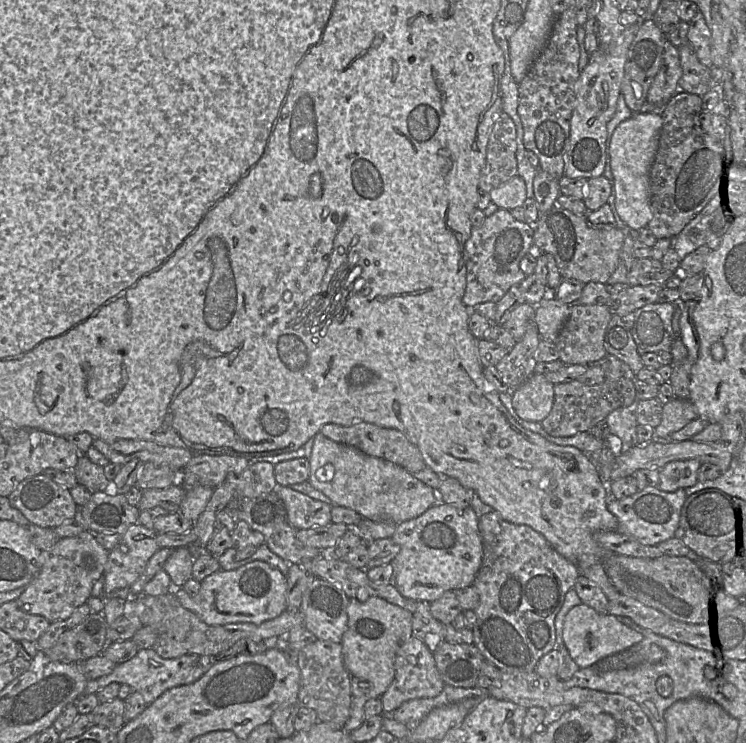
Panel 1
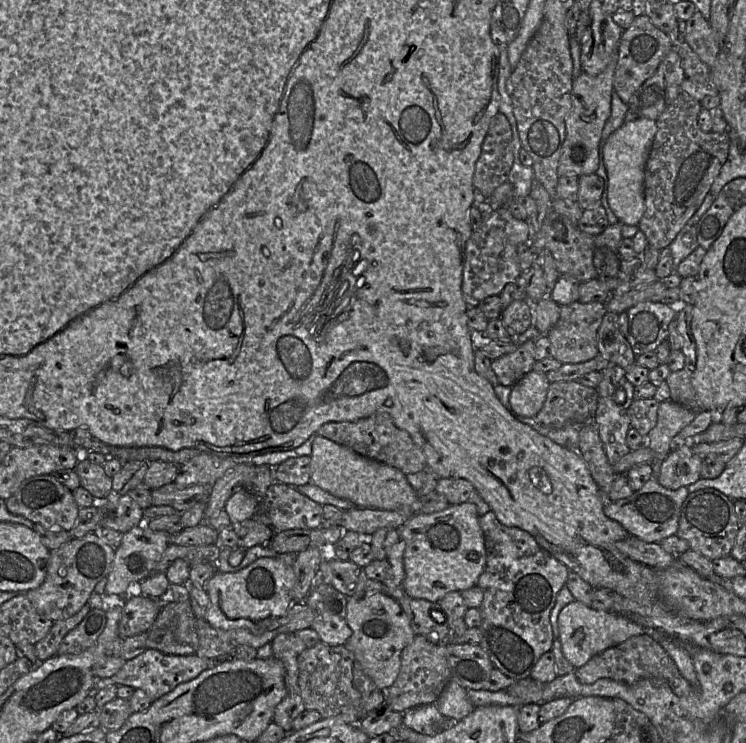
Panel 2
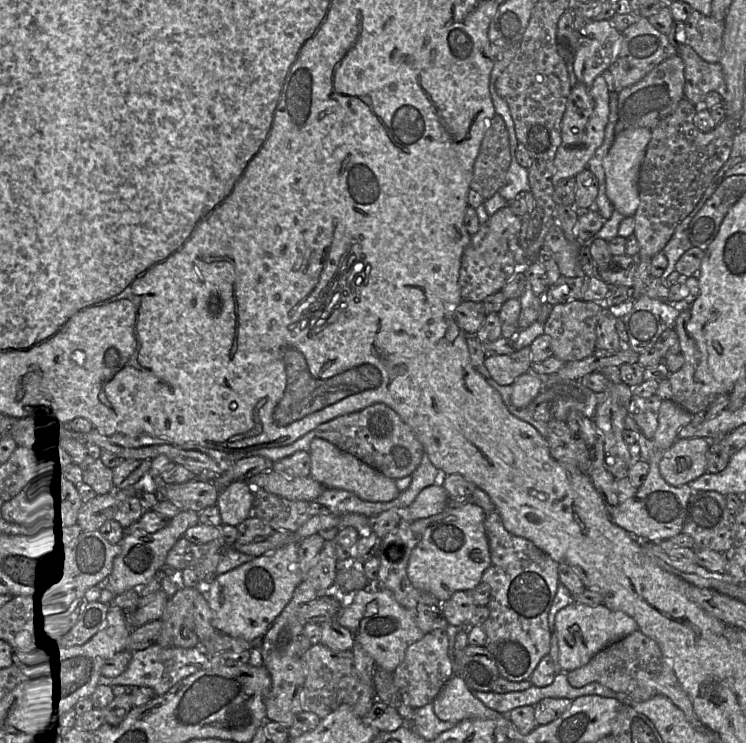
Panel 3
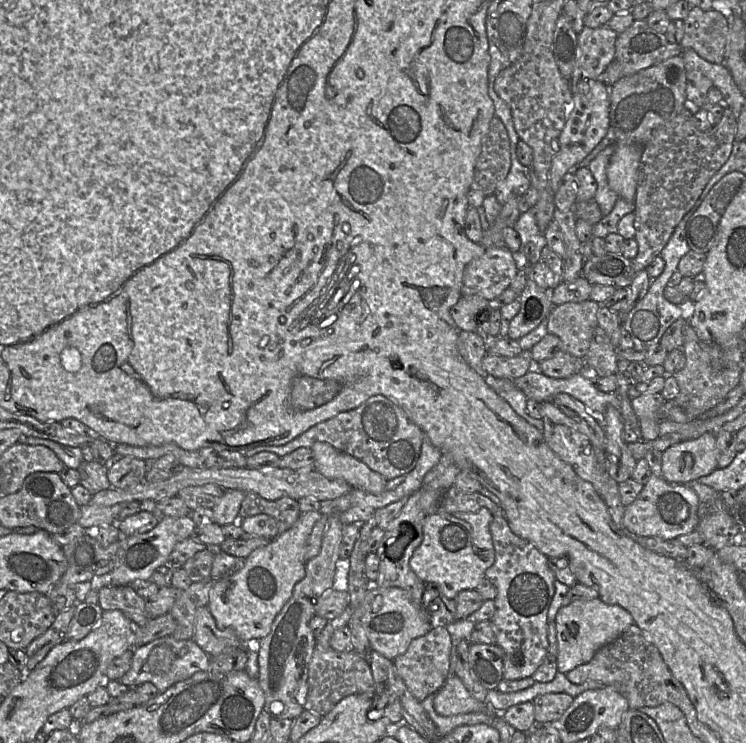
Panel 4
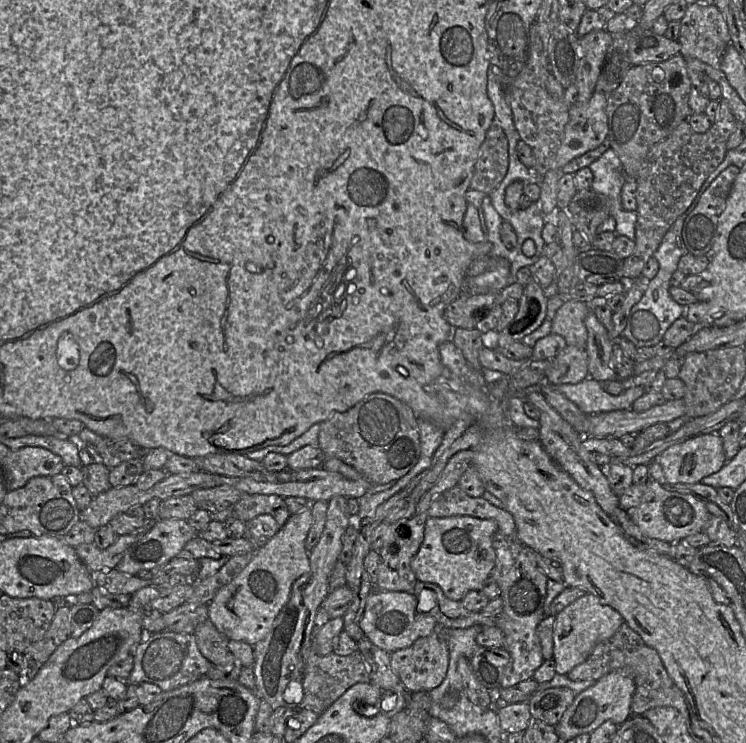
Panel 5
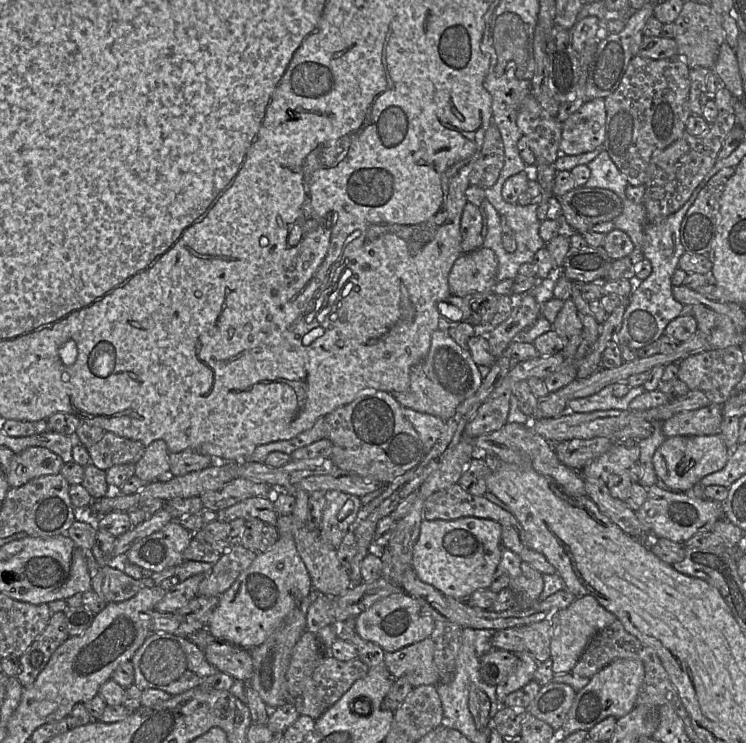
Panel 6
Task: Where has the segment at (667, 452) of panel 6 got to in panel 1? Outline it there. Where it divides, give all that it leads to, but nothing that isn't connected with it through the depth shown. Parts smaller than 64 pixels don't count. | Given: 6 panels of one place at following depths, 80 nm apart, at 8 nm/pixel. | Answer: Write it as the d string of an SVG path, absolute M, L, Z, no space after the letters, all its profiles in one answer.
M677 460L659 469L658 488L664 492L686 489L698 482L701 463L697 460Z

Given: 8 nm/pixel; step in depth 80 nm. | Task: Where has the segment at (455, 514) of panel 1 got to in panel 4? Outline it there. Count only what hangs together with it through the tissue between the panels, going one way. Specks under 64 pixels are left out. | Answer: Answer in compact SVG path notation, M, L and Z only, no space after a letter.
M486 508L475 513L447 513L438 510L427 515L423 523L423 541L410 559L410 568L423 582L436 585L448 599L455 599L460 591L476 590L486 578L486 571L495 562L495 551L490 533L493 515Z

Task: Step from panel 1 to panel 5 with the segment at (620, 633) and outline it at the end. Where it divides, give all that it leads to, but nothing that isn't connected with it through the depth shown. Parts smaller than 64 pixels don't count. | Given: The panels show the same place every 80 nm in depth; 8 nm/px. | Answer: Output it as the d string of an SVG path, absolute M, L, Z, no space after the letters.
M585 594L565 607L555 616L553 631L553 660L556 674L567 675L574 667L583 663L594 647L612 637L624 619L610 606L601 604L597 596Z

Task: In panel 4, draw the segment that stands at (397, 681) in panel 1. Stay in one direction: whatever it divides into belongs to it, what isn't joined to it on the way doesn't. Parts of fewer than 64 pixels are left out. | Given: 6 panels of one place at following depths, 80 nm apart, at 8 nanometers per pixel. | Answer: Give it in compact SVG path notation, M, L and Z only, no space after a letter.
M446 626L432 628L426 635L414 639L405 653L393 660L398 675L412 695L421 703L444 686L450 674L450 662L451 636Z

